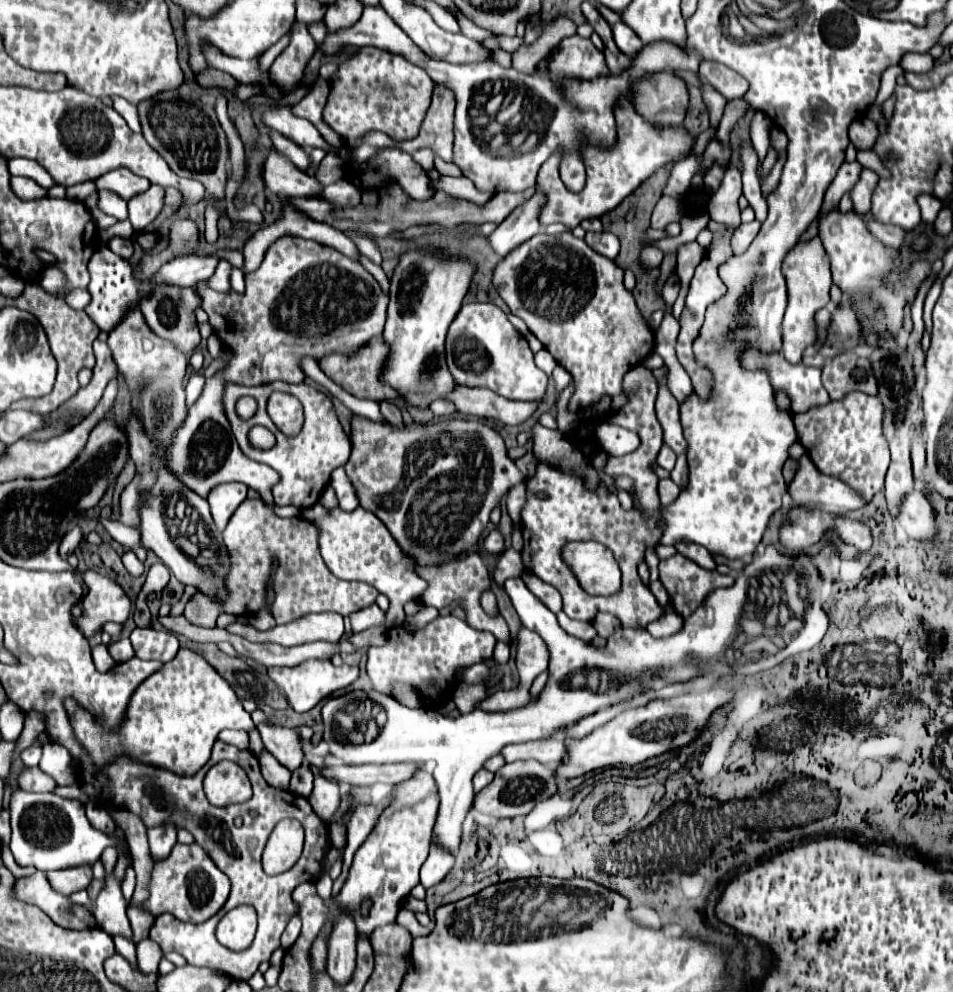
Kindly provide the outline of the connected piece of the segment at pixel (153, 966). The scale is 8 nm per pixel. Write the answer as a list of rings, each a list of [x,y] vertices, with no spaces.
[[[142,939],[136,945],[138,951],[138,967],[144,975],[158,973],[158,963],[162,959],[162,949],[152,939]]]

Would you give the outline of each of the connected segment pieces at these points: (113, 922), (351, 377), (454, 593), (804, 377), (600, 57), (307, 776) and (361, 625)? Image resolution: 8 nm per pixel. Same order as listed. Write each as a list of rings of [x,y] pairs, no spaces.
[[[107,847],[100,858],[106,867],[106,877],[104,877],[104,889],[96,899],[96,909],[94,909],[96,919],[100,921],[100,927],[104,927],[106,933],[122,935],[128,941],[134,941],[132,927],[130,927],[130,921],[126,915],[128,903],[122,897],[120,885],[116,885],[116,881],[112,881],[112,865],[118,859],[117,851],[113,847]]]
[[[372,339],[360,349],[360,353],[356,353],[356,357],[324,357],[320,369],[354,397],[382,401],[396,397],[396,393],[380,385],[378,379],[386,353],[382,339]]]
[[[472,553],[468,555],[466,559],[462,561],[454,561],[454,563],[448,563],[444,567],[416,567],[416,573],[418,577],[422,577],[428,587],[426,591],[422,593],[422,603],[424,605],[430,605],[430,607],[436,607],[436,609],[444,609],[448,607],[450,603],[458,601],[460,607],[464,609],[466,613],[466,623],[472,627],[472,629],[480,629],[480,631],[490,631],[498,641],[510,641],[510,631],[508,631],[508,625],[504,621],[502,615],[488,615],[482,605],[480,605],[480,597],[484,591],[490,591],[492,583],[490,583],[490,573],[486,569],[486,565],[482,563],[480,555],[478,553]]]
[[[744,349],[740,355],[740,363],[744,365],[744,369],[762,369],[768,373],[770,383],[774,387],[774,391],[784,393],[788,399],[792,399],[792,413],[802,413],[808,411],[808,407],[818,405],[818,403],[828,403],[828,391],[824,389],[822,381],[820,381],[820,369],[816,367],[806,367],[804,363],[792,365],[784,359],[782,351],[776,353],[766,353],[760,349]]]
[[[572,35],[560,41],[560,45],[548,55],[552,61],[550,75],[580,75],[582,79],[592,79],[608,73],[604,53],[598,51],[590,39],[582,39],[580,35]]]
[[[304,763],[304,765],[300,765],[300,769],[296,769],[296,773],[292,773],[290,791],[300,797],[308,797],[312,791],[312,781],[314,781],[314,775],[310,771],[310,765]]]
[[[374,603],[370,607],[364,607],[356,613],[352,613],[350,623],[352,623],[352,631],[358,633],[371,627],[383,626],[385,621],[385,612]]]

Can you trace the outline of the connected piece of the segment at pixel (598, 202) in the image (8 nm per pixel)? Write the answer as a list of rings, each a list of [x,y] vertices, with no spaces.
[[[624,101],[624,107],[616,103],[616,123],[620,133],[620,145],[600,153],[600,149],[584,149],[586,161],[586,185],[582,191],[568,191],[562,179],[558,179],[558,161],[560,153],[554,153],[538,173],[536,191],[546,195],[546,203],[540,207],[538,221],[542,231],[552,223],[562,223],[570,229],[578,227],[582,219],[602,217],[616,209],[630,193],[634,193],[646,179],[650,179],[658,169],[684,161],[690,157],[694,147],[694,135],[684,125],[660,125],[640,117],[640,113]]]

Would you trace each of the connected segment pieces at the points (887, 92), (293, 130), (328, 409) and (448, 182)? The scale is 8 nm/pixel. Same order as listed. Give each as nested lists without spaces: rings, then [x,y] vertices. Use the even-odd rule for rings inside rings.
[[[892,65],[892,67],[888,67],[888,69],[882,73],[882,79],[880,79],[880,89],[878,89],[878,95],[876,95],[874,105],[884,103],[884,101],[892,95],[894,81],[896,81],[896,77],[898,77],[900,73],[904,73],[904,71],[902,71],[898,65]]]
[[[280,107],[280,109],[274,109],[270,113],[264,113],[264,121],[272,129],[284,133],[286,137],[292,137],[292,141],[296,141],[300,147],[304,147],[308,151],[312,147],[320,147],[326,153],[332,151],[332,147],[328,147],[328,143],[316,131],[316,127],[312,123],[308,123],[306,119],[292,115],[290,107]]]
[[[274,381],[274,383],[266,383],[266,385],[258,385],[258,387],[238,387],[238,385],[232,385],[232,389],[228,389],[228,397],[224,397],[224,403],[226,403],[226,413],[228,413],[228,421],[232,425],[232,431],[234,431],[234,437],[242,449],[242,453],[254,461],[260,461],[260,463],[266,463],[270,465],[274,471],[280,473],[280,485],[276,485],[276,489],[272,491],[274,493],[274,503],[278,507],[284,507],[284,505],[294,505],[298,509],[308,509],[312,505],[318,503],[320,499],[320,493],[322,489],[328,485],[330,481],[330,473],[344,465],[350,457],[350,449],[352,449],[352,443],[348,439],[348,435],[344,433],[336,413],[334,413],[334,405],[330,401],[330,397],[308,385],[308,383],[286,383],[286,381]],[[272,391],[288,391],[292,395],[296,395],[304,407],[304,425],[300,429],[298,435],[294,437],[288,437],[284,435],[268,417],[266,413],[266,401],[270,397]],[[240,397],[252,397],[256,399],[258,403],[258,411],[254,417],[250,419],[242,419],[238,413],[236,413],[236,403]],[[254,425],[262,425],[266,429],[270,429],[274,435],[276,435],[276,445],[268,451],[260,451],[260,449],[254,449],[250,447],[248,443],[248,429],[254,427]]]
[[[441,175],[438,180],[432,179],[432,187],[434,187],[436,192],[448,191],[456,199],[464,199],[464,201],[470,201],[470,203],[476,203],[476,205],[482,205],[482,203],[486,203],[492,197],[490,191],[480,191],[468,177],[464,176]]]

